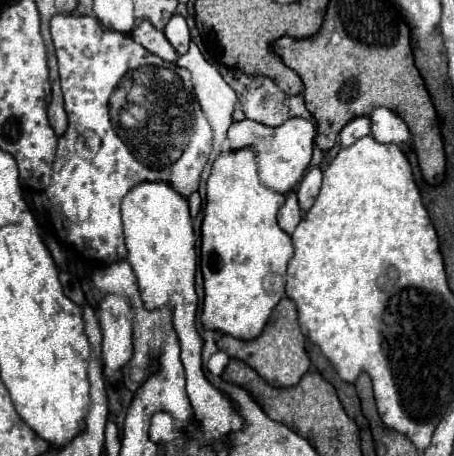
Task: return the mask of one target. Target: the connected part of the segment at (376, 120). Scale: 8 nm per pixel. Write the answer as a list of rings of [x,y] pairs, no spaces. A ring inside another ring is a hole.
[[[378,107],[370,115],[372,121],[372,135],[378,143],[406,143],[410,139],[410,131],[406,123],[390,109]]]

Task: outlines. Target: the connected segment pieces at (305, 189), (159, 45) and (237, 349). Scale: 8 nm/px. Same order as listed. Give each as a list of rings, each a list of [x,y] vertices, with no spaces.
[[[318,167],[308,169],[298,185],[298,191],[296,191],[302,211],[308,211],[312,207],[318,191],[320,191],[320,183],[322,183],[322,171]]]
[[[142,21],[138,27],[134,27],[132,39],[138,45],[142,45],[144,49],[148,49],[150,53],[158,55],[160,59],[166,59],[166,61],[176,61],[178,59],[176,49],[170,45],[170,41],[164,37],[162,31],[154,29],[154,25],[150,21]]]
[[[288,297],[280,299],[280,303],[272,311],[260,337],[250,339],[250,341],[236,341],[236,337],[232,335],[222,335],[218,339],[218,349],[226,351],[230,357],[238,357],[246,361],[252,369],[256,369],[258,375],[262,375],[274,387],[296,385],[310,367],[310,359],[304,349],[304,337],[298,327],[298,319],[296,319],[296,305]]]

